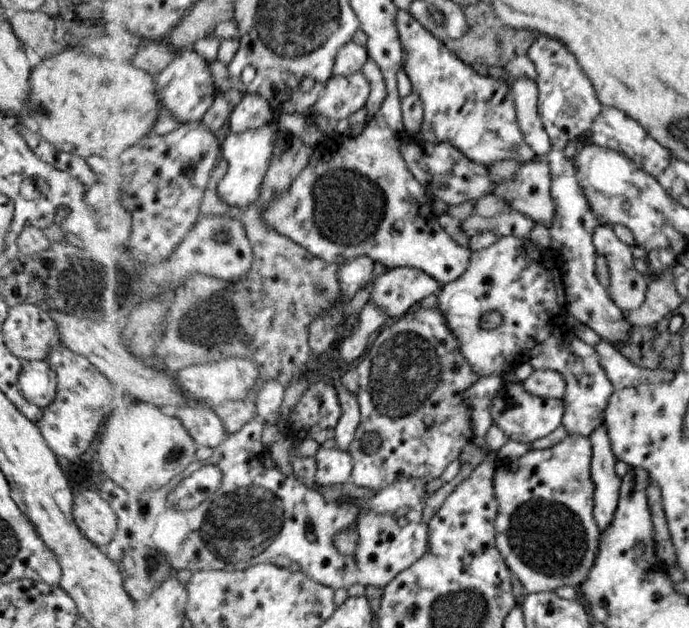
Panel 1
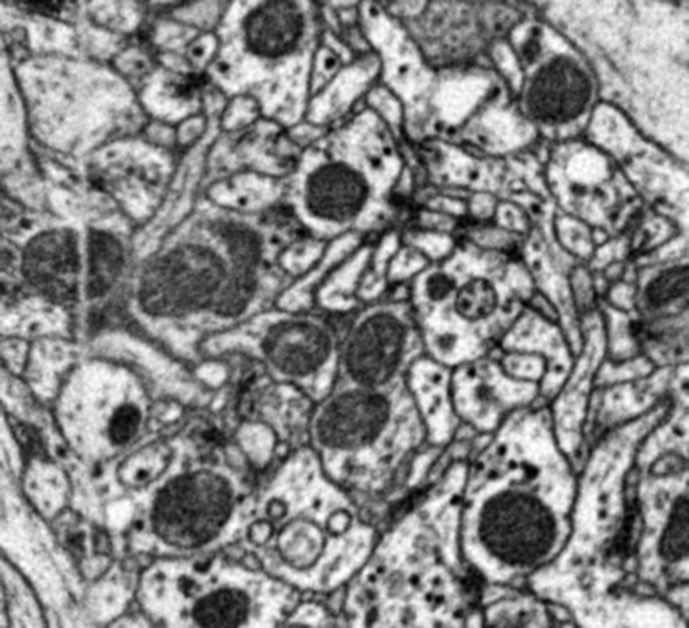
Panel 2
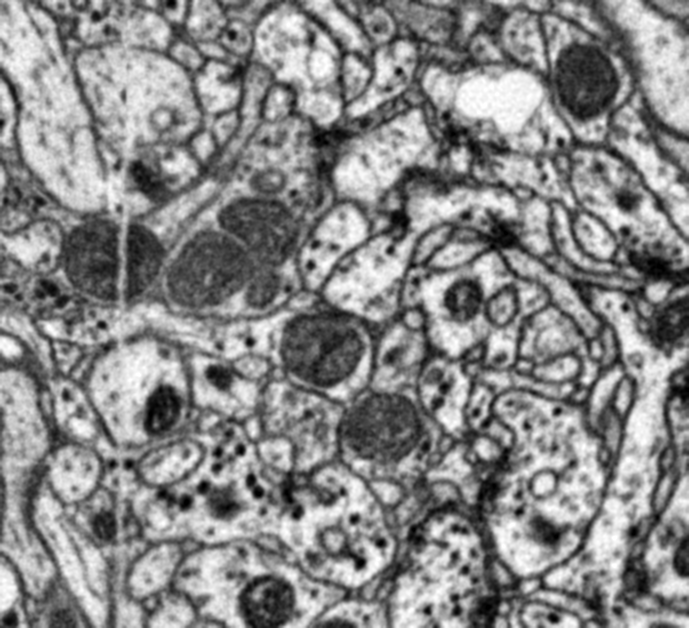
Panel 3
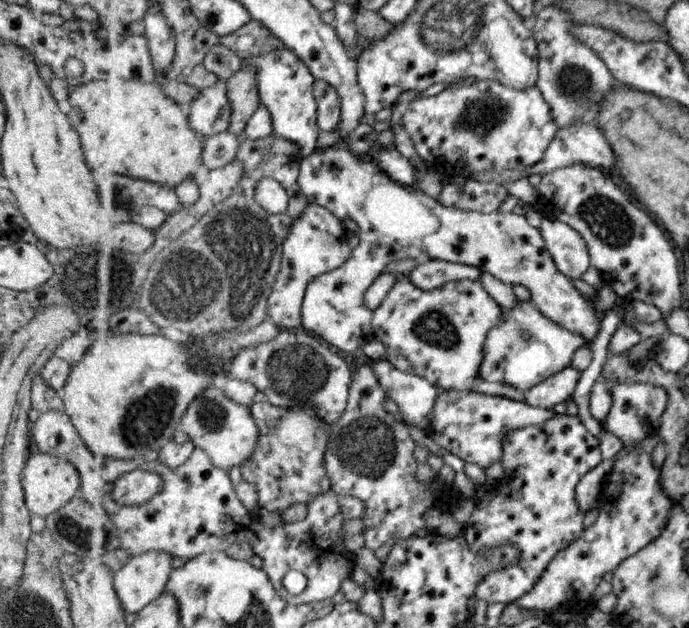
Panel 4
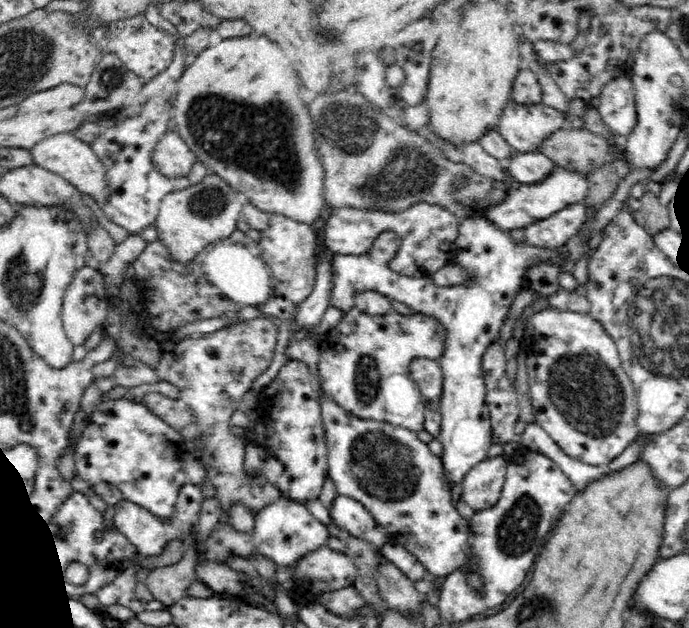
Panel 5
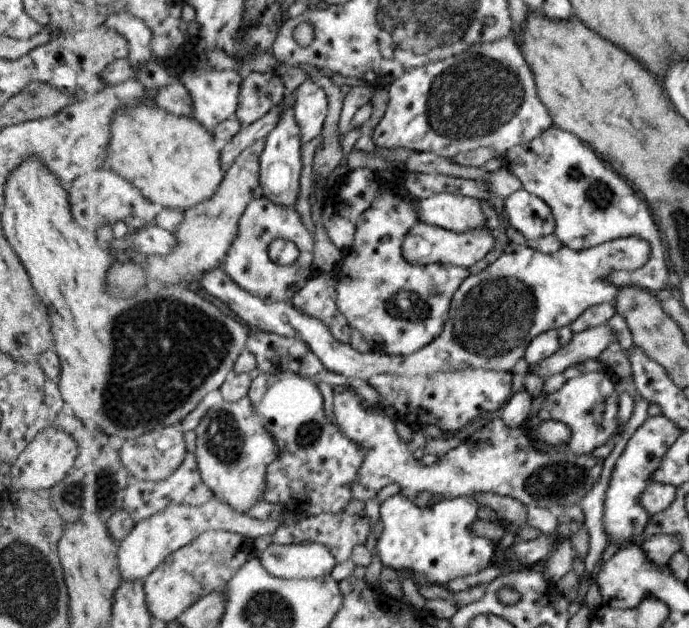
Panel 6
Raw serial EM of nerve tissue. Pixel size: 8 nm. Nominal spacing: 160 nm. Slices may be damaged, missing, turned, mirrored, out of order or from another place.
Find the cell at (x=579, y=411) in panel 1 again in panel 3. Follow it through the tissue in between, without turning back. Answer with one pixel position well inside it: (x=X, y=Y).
(x=551, y=334)

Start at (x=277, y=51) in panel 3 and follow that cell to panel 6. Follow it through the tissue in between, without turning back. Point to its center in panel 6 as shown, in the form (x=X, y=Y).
(x=281, y=165)

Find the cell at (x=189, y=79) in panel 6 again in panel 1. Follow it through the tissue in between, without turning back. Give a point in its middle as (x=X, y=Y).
(x=185, y=85)

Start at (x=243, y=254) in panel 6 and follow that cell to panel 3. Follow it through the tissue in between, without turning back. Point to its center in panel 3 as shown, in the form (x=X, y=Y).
(x=343, y=230)

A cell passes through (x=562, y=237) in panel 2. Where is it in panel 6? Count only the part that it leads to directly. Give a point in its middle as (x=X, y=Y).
(x=527, y=213)

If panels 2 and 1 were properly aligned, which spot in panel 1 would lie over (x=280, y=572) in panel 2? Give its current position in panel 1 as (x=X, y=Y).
(x=326, y=573)

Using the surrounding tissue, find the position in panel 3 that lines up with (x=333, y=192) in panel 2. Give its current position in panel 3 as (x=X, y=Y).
(x=364, y=184)

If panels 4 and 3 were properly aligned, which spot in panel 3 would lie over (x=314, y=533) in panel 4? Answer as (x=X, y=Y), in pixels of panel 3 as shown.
(x=338, y=515)

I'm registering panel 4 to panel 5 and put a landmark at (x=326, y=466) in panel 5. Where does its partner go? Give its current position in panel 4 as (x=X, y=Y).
(x=502, y=395)

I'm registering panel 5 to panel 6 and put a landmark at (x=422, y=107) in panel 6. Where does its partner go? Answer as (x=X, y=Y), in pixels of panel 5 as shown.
(x=567, y=347)

